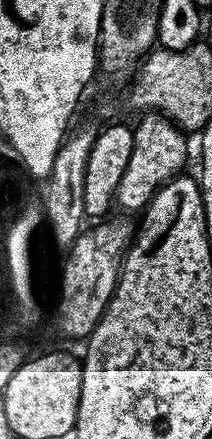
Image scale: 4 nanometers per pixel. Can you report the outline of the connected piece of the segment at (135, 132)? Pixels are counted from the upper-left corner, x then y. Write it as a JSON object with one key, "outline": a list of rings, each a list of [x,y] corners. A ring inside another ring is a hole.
{"outline":[[[148,112],[144,118],[132,130],[132,147],[130,148],[130,164],[126,164],[126,172],[122,172],[122,180],[118,182],[116,197],[114,199],[117,207],[121,206],[124,210],[143,211],[151,198],[164,187],[165,182],[177,177],[184,166],[184,161],[188,158],[188,142],[185,131],[178,129],[169,118],[163,118],[161,114]]]}

